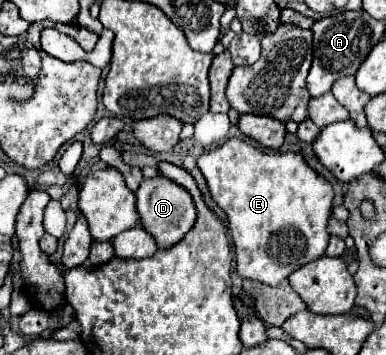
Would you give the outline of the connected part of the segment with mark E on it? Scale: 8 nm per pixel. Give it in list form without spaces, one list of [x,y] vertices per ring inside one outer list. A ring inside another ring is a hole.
[[[227,139],[213,151],[203,153],[197,159],[197,167],[203,171],[213,199],[227,215],[227,227],[237,255],[235,263],[243,279],[279,285],[299,267],[325,255],[329,245],[327,221],[331,217],[333,187],[323,175],[313,171],[299,153],[261,151],[243,139]]]

